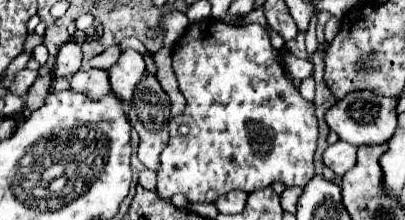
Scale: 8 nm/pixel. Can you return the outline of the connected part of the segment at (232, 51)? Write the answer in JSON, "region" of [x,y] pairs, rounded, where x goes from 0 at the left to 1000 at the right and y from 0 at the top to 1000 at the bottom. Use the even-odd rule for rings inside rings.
{"region":[[[506,86],[472,114],[427,232],[427,314],[462,486],[417,559],[422,632],[398,695],[388,886],[422,905],[432,877],[452,877],[467,923],[531,923],[575,859],[620,877],[679,823],[694,823],[704,850],[753,850],[778,795],[773,695],[788,614],[778,477],[743,441],[699,305],[679,277],[684,232],[664,195],[664,150],[635,105],[620,105],[620,123],[565,123],[536,86]],[[452,559],[472,586],[462,614],[442,605],[442,568]]]}

